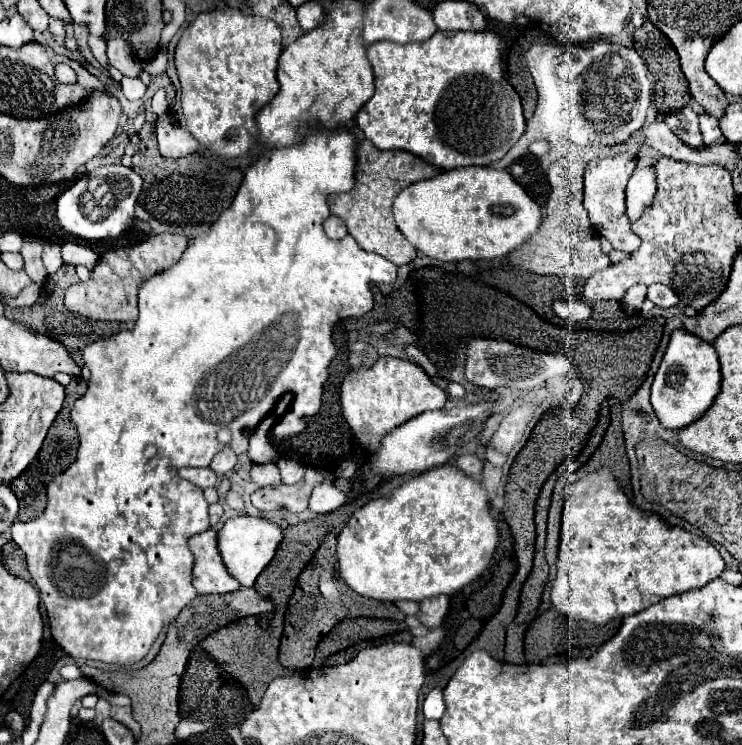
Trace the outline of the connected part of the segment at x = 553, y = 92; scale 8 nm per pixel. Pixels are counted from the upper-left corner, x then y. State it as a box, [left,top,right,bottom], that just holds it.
[526,42,650,146]

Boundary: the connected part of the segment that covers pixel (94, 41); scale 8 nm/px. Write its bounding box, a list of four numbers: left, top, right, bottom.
[88,36,110,68]

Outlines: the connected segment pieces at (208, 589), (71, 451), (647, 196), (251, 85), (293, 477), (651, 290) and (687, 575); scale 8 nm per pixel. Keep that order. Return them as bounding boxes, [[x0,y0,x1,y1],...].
[[188,528,240,594],[12,378,88,522],[626,164,656,222],[176,10,282,160],[276,458,306,484],[648,284,678,308],[552,470,726,625]]

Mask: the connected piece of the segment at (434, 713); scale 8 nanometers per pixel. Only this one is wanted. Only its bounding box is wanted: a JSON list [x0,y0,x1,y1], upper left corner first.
[422,688,444,720]

